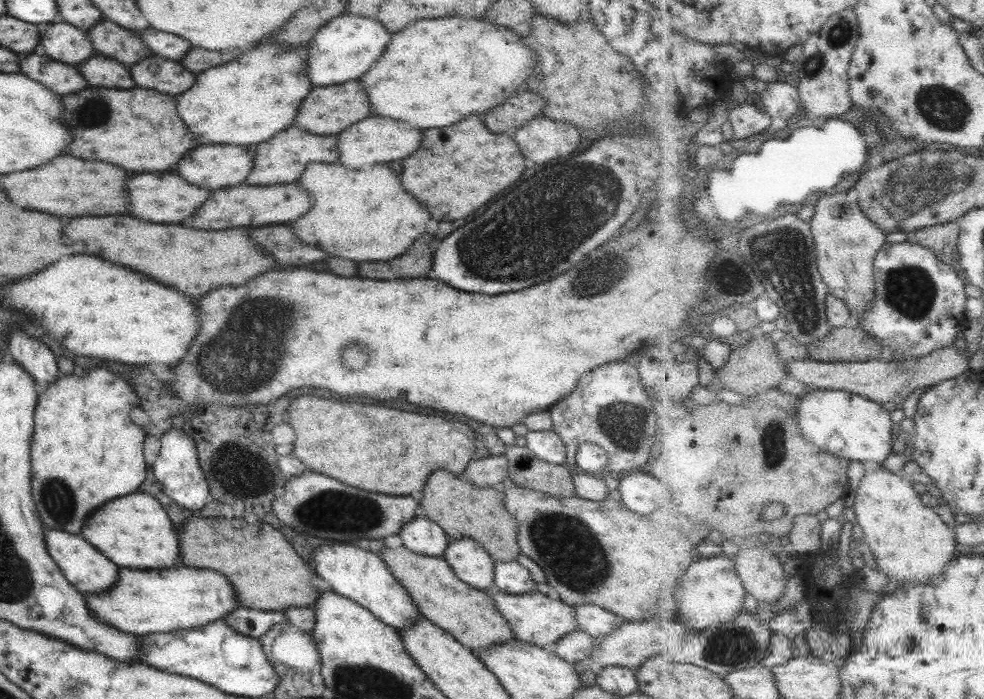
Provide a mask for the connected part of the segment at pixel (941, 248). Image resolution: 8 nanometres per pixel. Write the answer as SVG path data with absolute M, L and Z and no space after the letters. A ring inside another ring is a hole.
M956 222L939 224L927 229L911 232L908 235L909 243L931 249L939 260L951 264L964 274L960 266L959 236L961 227Z

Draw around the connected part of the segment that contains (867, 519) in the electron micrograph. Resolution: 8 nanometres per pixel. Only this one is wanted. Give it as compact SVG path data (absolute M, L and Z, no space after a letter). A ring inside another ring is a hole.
M881 463L881 467L865 472L861 478L851 508L878 571L891 581L927 584L945 573L947 565L958 555L960 544L956 531L935 508L923 504L911 483L908 477L889 472Z

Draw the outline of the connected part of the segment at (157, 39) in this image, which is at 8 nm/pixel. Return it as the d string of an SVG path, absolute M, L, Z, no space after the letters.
M153 28L137 31L137 35L148 46L153 55L166 58L170 61L179 62L189 50L189 42L185 42L179 36L167 34L167 32L159 32Z

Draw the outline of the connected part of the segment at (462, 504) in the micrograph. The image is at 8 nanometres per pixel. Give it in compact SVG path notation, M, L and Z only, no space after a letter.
M437 470L427 478L419 506L423 508L423 514L431 522L435 522L449 538L473 538L475 542L483 544L492 561L509 562L515 560L519 553L519 548L515 544L517 524L511 516L505 514L501 506L502 496L500 488L499 492L495 492L493 488L477 488L469 482L461 482L449 472Z

